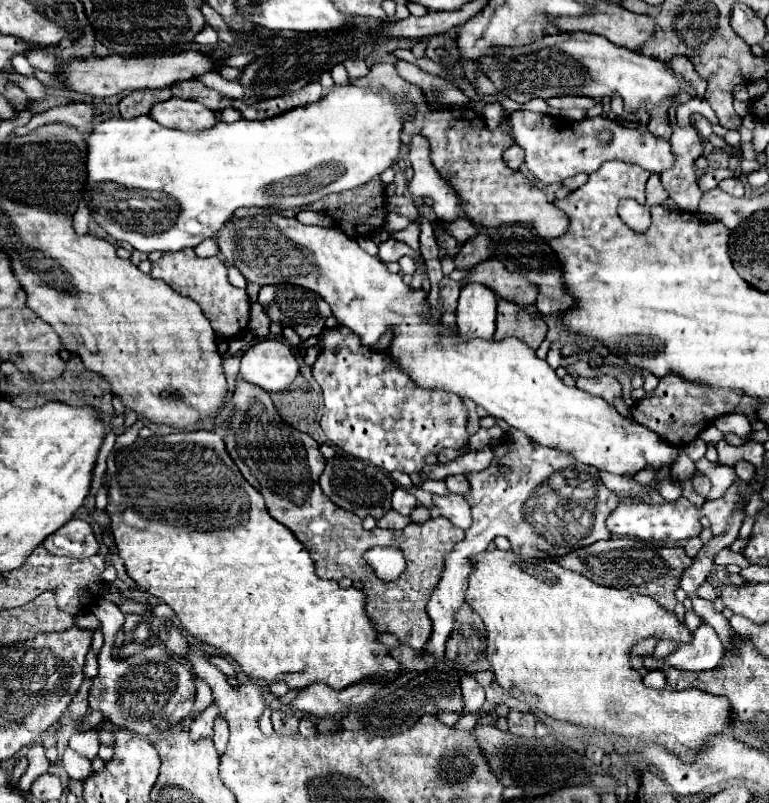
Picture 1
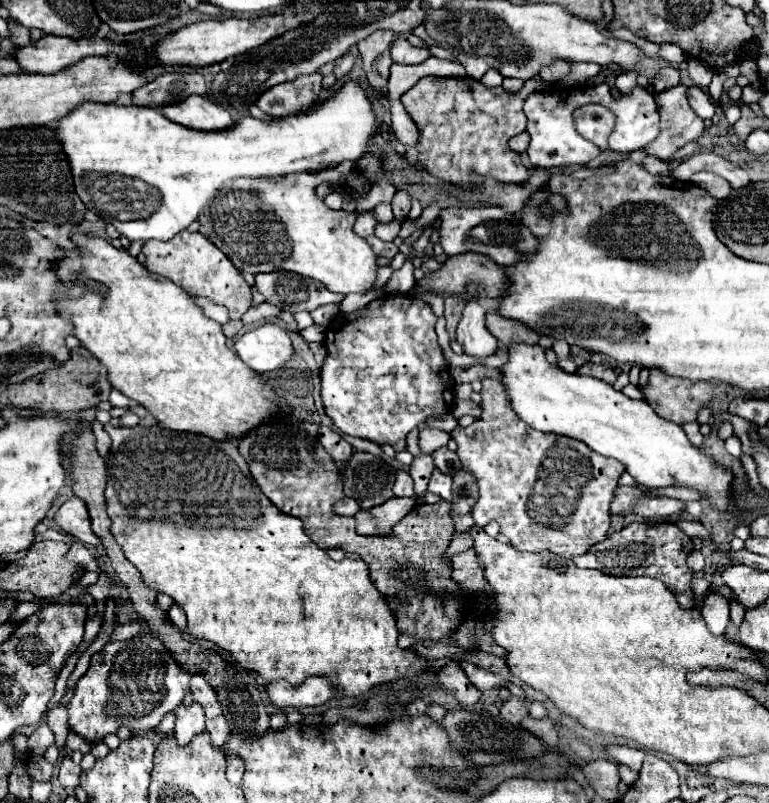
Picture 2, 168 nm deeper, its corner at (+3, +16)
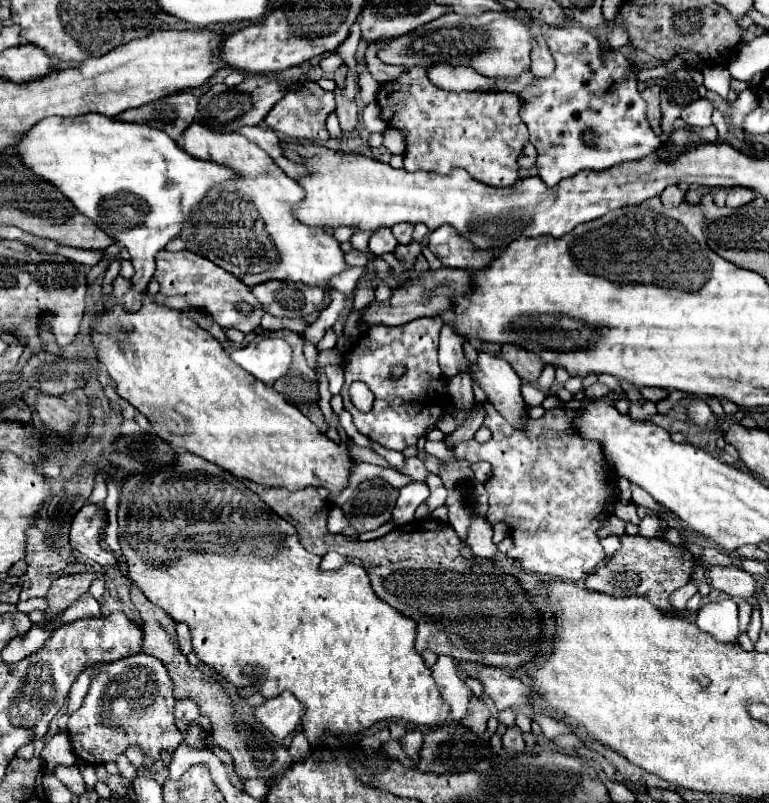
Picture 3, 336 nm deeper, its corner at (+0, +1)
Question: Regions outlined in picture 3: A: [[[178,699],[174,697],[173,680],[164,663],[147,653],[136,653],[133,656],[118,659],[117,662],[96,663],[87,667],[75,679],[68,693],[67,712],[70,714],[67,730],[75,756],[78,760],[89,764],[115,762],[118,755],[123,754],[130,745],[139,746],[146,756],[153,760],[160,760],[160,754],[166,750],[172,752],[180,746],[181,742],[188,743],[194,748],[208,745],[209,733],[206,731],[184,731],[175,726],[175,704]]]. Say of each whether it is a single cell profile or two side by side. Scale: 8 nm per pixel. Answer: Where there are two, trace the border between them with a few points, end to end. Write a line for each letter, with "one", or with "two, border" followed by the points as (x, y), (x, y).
A: two, border (106, 664), (89, 680), (82, 702), (70, 714)

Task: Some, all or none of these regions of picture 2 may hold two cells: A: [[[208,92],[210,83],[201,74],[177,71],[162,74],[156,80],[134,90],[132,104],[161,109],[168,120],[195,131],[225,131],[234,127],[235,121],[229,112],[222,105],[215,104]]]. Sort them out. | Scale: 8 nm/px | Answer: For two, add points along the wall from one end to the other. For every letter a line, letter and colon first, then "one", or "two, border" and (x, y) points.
A: two, border (207, 95), (192, 94), (178, 103), (172, 103), (160, 108)

